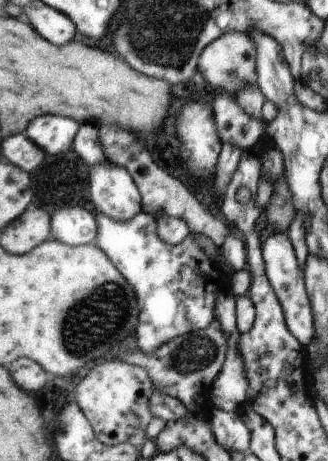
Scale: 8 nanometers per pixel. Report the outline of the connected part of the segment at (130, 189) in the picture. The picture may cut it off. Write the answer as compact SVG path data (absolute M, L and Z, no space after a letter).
M108 161L89 168L90 201L96 212L118 220L129 220L142 210L141 192L123 166Z

